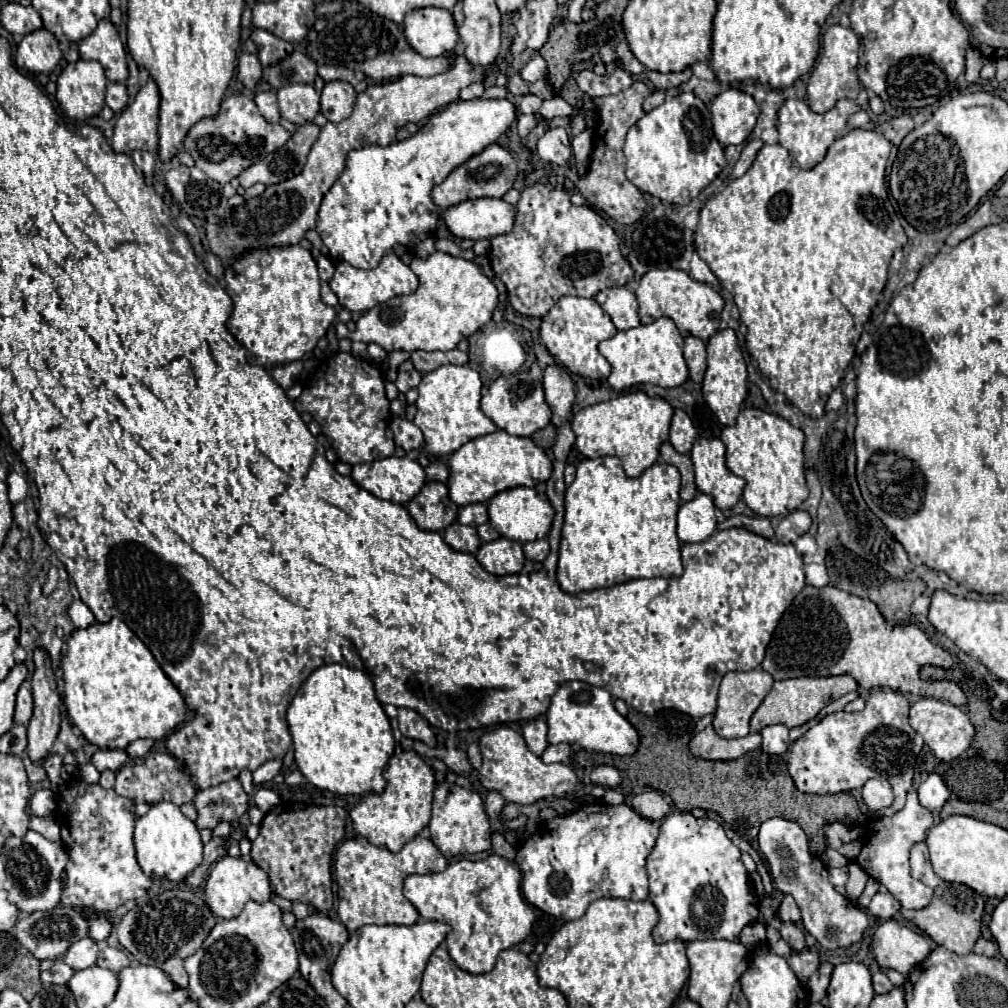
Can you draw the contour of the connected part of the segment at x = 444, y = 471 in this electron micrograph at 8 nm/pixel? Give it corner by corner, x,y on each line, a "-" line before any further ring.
432,461
426,467
426,475
428,475
428,481
442,481
442,483
446,483
446,479
450,477
450,469
446,467
444,461

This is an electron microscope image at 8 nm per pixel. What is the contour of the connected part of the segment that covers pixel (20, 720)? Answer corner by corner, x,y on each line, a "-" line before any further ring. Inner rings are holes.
24,683
16,695
16,713
14,713
14,723
16,725
26,725
32,717
32,691
28,687
28,683

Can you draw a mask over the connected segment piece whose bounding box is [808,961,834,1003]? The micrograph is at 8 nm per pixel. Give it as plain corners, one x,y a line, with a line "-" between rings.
824,961
824,963
818,967
818,975
812,975
812,977
808,979
808,985
810,985
810,1001
812,1001
812,1003
824,1001
826,989
828,989
828,983
830,983
832,969
834,969
834,965
828,963
828,961

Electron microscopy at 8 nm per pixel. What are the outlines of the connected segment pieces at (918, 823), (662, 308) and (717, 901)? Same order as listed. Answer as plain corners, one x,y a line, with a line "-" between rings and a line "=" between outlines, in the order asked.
910,789
906,797
906,805
892,817
880,817
878,821
872,821
864,827
846,827
842,823
832,823
826,825
826,837
828,837
828,847
840,851
850,861
858,863
872,879
886,885
888,891
902,903
904,909
922,909
932,901
934,889
926,887
918,879
912,879
908,853
914,843
926,839
926,833
932,827
932,823
934,823
932,813
918,803
918,793
=
654,267
646,275
642,275
636,289
636,297
640,303
640,321
646,325
654,323
660,317
670,317
680,329
682,337
694,335
700,337
702,341
708,341
718,331
724,299
710,285
694,281
688,273
680,269
=
670,813
660,821
660,835
652,853
646,859
650,879
650,901
658,909
658,925
652,935
656,943
680,939
684,943
694,939
726,939
736,941
740,931
758,917
758,897
748,879
748,869
740,861
740,849
728,839
722,825
710,817
696,819
692,813

